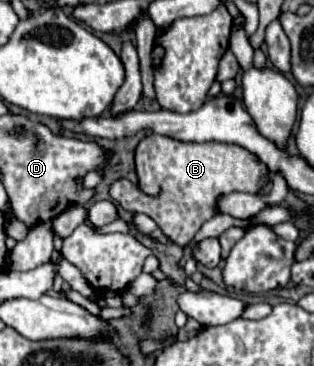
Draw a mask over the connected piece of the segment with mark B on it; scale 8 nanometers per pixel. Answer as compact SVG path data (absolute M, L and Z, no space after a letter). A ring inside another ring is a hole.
M159 134L145 136L135 150L137 174L149 172L149 168L153 168L153 176L161 188L161 194L157 198L137 192L135 184L127 182L125 178L113 182L111 198L129 212L143 212L151 216L159 224L163 234L179 246L187 246L199 232L203 222L217 214L213 204L217 202L219 196L229 192L257 194L261 186L265 186L269 180L267 166L255 154L237 144L225 142L183 144L179 140L171 140Z

